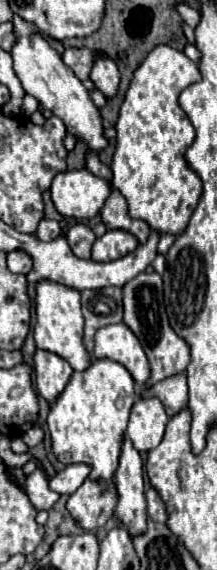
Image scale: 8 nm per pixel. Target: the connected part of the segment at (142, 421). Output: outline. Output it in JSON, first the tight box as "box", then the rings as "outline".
{"box":[127,398,167,452],"outline":[[[143,398],[137,400],[131,408],[129,416],[129,426],[127,426],[127,436],[131,438],[133,446],[139,452],[147,452],[163,440],[167,426],[167,414],[157,398]]]}

